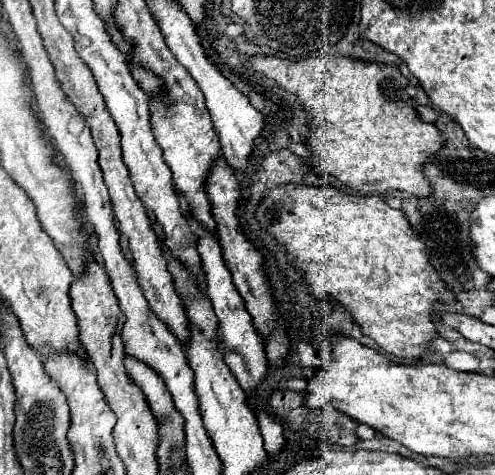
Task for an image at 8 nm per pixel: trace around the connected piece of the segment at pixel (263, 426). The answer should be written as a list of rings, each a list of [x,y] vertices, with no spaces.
[[[266,413],[258,415],[258,423],[260,423],[260,431],[264,437],[264,447],[268,451],[268,455],[276,455],[282,449],[284,437],[282,437],[282,425],[274,423]]]

